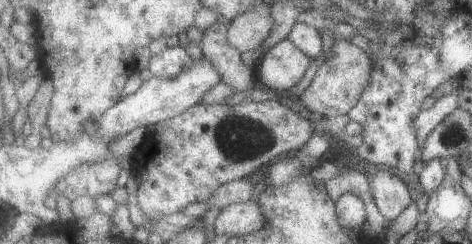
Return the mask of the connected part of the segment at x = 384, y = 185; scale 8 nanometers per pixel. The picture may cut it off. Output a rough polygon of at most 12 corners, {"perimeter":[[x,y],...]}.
{"perimeter":[[376,166],[370,179],[377,207],[390,223],[412,205],[409,184]]}

